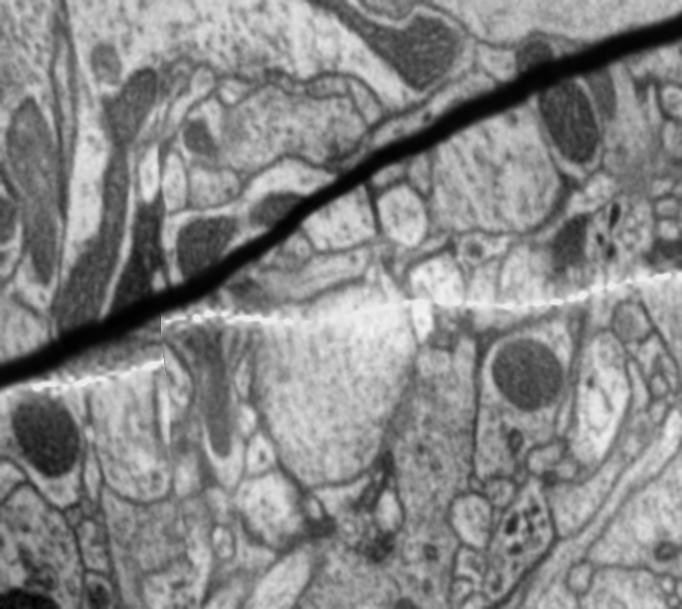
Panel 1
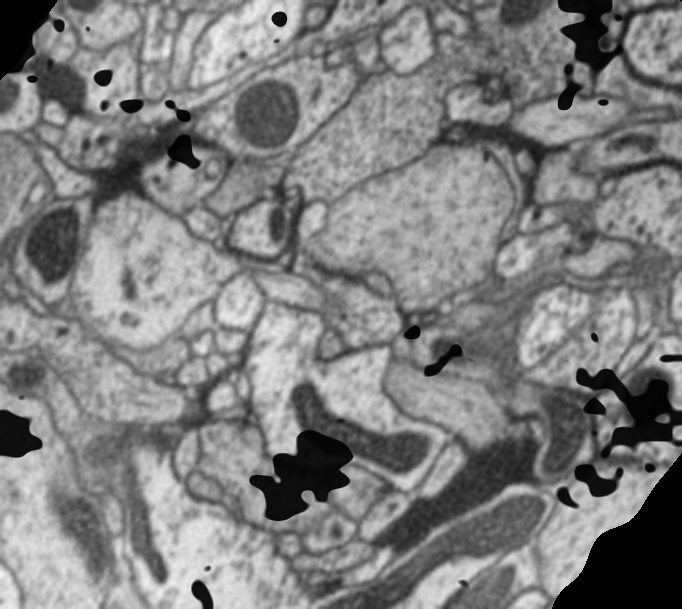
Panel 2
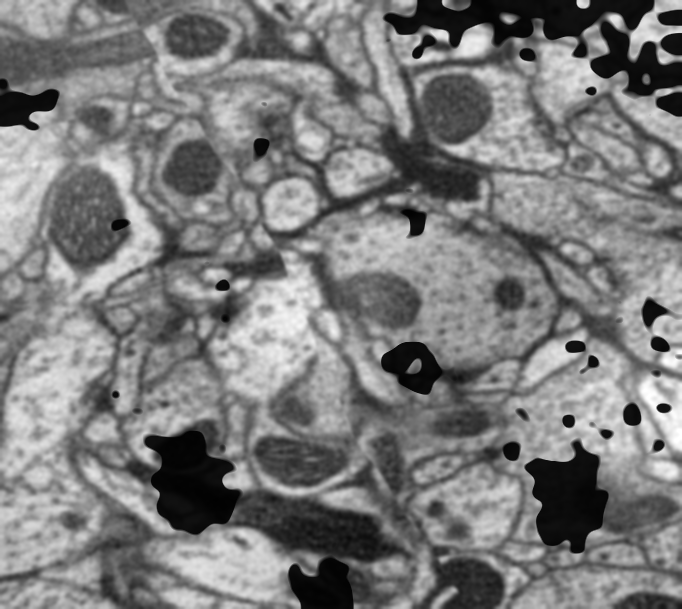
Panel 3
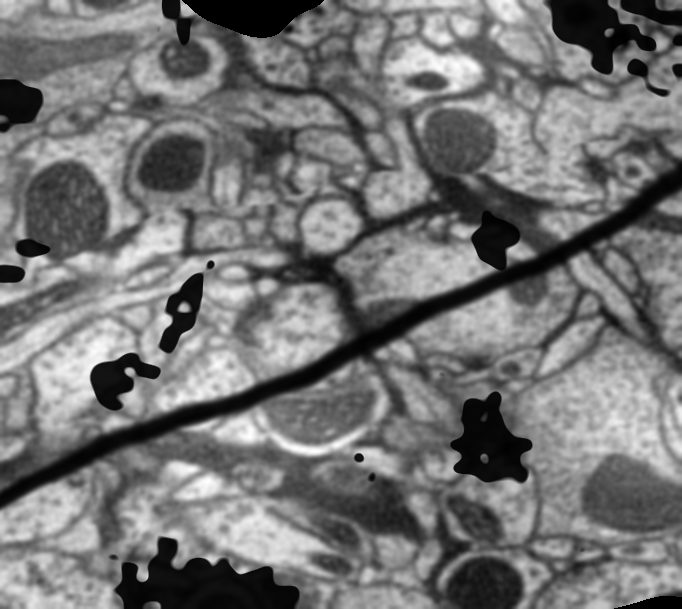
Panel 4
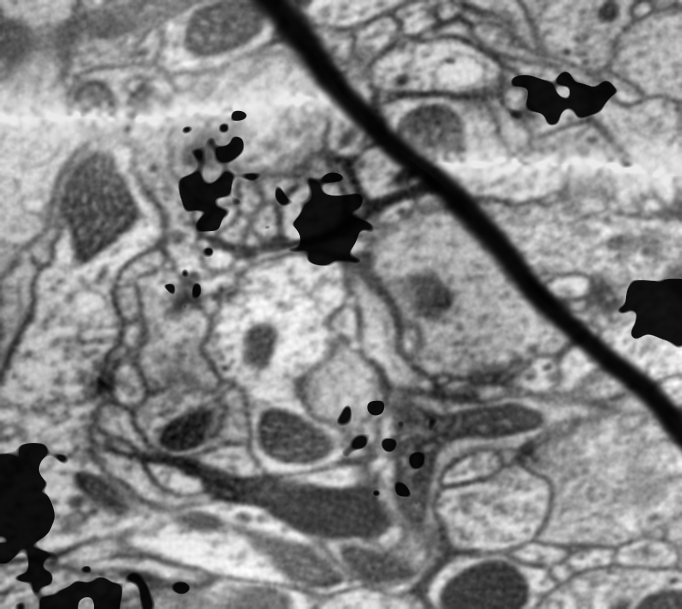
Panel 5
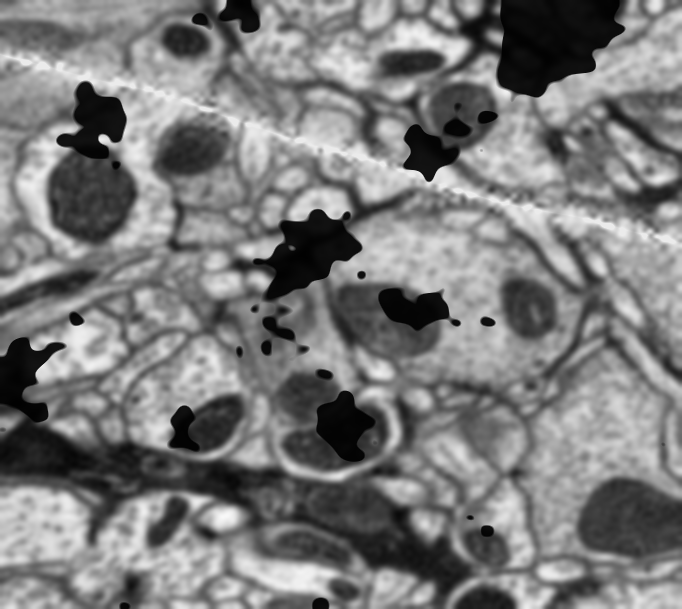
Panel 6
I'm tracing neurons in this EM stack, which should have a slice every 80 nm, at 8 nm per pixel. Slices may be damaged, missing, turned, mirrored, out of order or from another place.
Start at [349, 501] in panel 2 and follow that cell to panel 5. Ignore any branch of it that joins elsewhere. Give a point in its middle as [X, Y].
[236, 430]

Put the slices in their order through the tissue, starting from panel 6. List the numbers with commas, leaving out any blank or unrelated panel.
6, 4, 3, 5, 1, 2

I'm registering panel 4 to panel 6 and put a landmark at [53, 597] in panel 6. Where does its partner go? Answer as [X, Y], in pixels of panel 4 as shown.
[56, 578]

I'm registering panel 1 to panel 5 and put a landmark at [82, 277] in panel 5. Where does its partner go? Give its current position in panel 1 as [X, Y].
[352, 38]

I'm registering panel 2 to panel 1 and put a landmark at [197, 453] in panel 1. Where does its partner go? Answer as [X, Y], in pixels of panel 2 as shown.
[570, 264]

